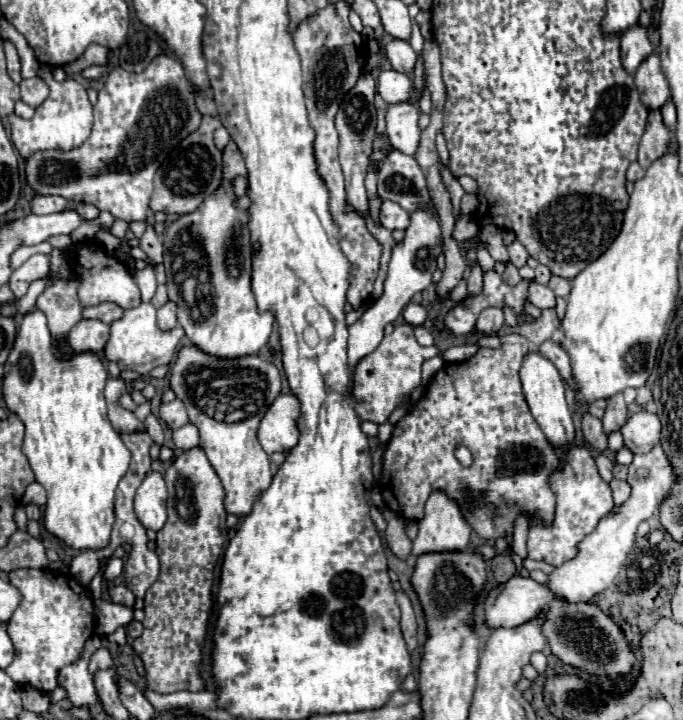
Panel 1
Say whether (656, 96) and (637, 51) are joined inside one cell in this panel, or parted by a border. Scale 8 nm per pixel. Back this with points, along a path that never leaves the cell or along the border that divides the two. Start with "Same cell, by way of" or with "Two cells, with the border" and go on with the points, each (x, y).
Two cells, with the border (633, 75), (635, 75), (638, 66), (648, 56), (650, 56), (652, 52), (655, 52), (656, 50)

